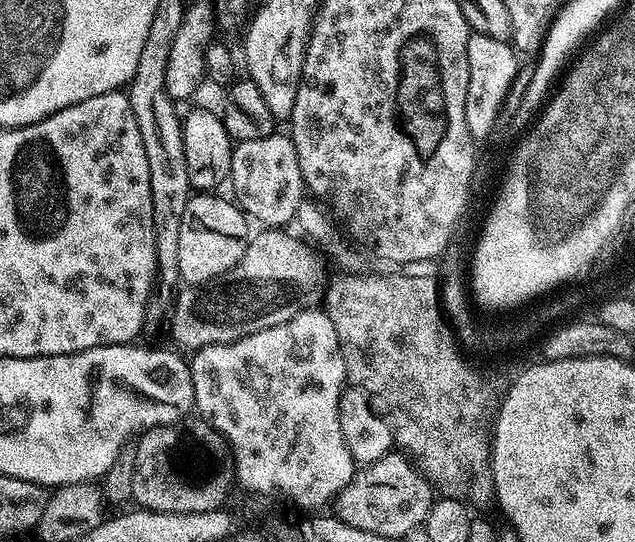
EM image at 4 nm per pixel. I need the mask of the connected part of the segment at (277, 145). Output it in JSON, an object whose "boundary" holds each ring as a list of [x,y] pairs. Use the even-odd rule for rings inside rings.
{"boundary":[[[274,131],[262,139],[250,139],[249,141],[239,142],[239,144],[237,144],[232,151],[232,175],[230,178],[230,186],[231,185],[233,191],[236,192],[236,194],[234,194],[236,204],[244,210],[245,214],[247,214],[247,216],[251,218],[253,222],[261,221],[261,226],[264,227],[287,226],[287,221],[291,222],[293,218],[295,218],[300,202],[305,200],[306,197],[306,186],[304,184],[304,180],[302,179],[302,167],[298,167],[298,151],[294,151],[294,143],[292,142],[291,136],[289,136],[287,132],[280,133],[280,131]]]}

